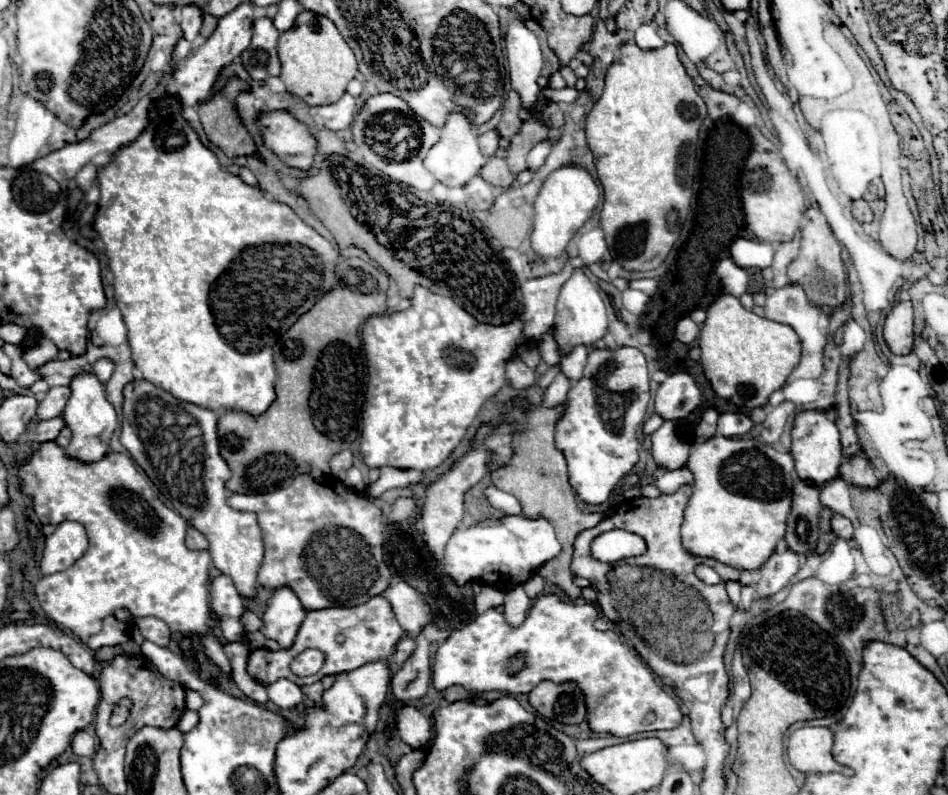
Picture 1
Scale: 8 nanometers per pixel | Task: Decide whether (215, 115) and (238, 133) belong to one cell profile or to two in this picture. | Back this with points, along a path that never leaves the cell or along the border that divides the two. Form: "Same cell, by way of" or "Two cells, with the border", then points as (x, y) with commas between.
Same cell, by way of (229, 119)

